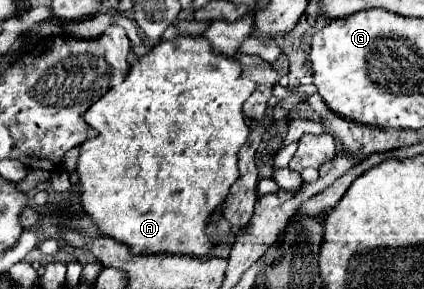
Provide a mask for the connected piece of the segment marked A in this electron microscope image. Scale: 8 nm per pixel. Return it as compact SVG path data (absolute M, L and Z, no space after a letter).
M181 35L179 39L173 41L161 41L155 45L147 55L139 57L131 69L125 81L113 89L109 89L93 107L83 115L85 121L99 133L95 139L87 139L79 145L79 159L77 159L77 173L79 173L79 205L85 215L91 217L91 221L99 227L99 231L107 237L113 237L119 243L125 243L129 253L133 255L195 255L203 257L209 255L211 251L217 249L217 243L209 237L207 229L211 223L211 215L215 209L225 201L231 185L239 177L239 167L237 167L237 153L239 149L247 143L249 137L249 127L245 125L241 105L251 97L255 91L255 83L241 79L241 67L233 57L225 55L215 55L201 37L189 37Z

